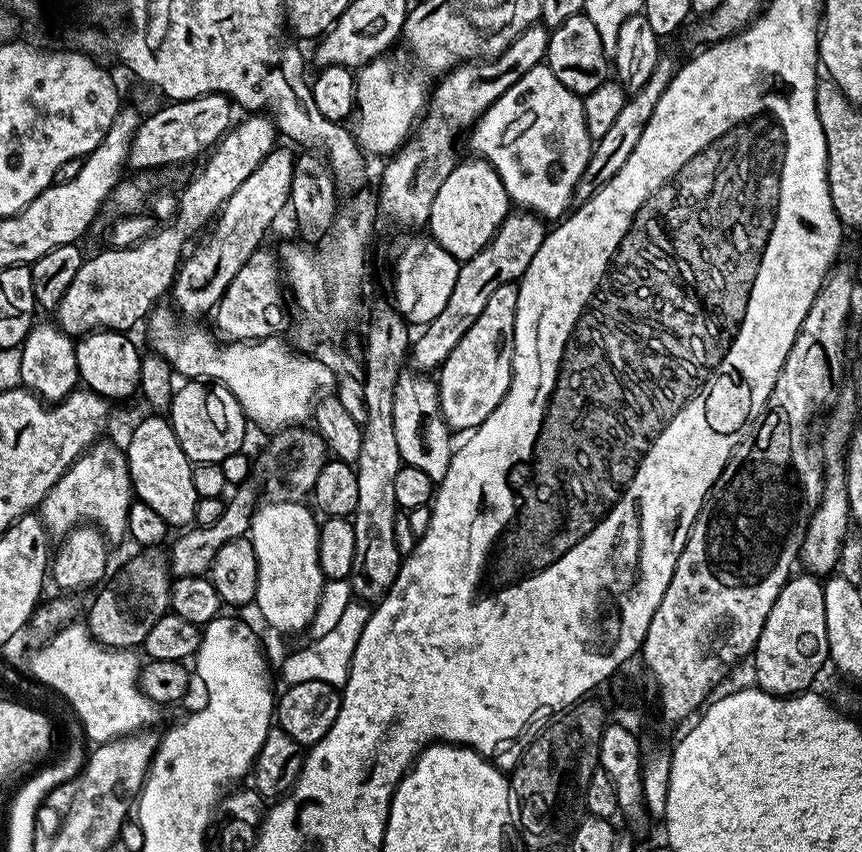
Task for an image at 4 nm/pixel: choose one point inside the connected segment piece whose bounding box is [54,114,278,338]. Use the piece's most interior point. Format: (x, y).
(113, 291)

